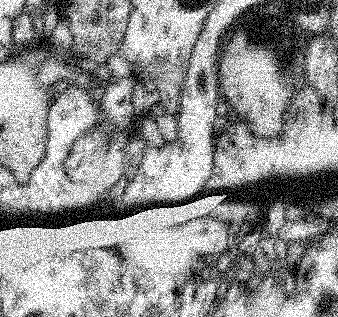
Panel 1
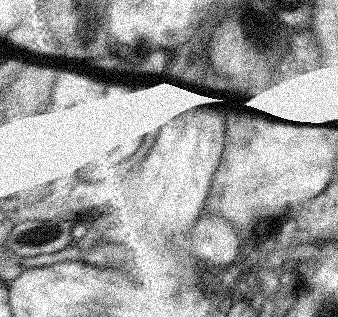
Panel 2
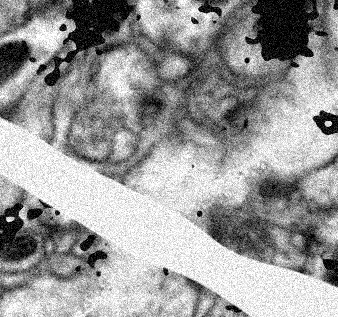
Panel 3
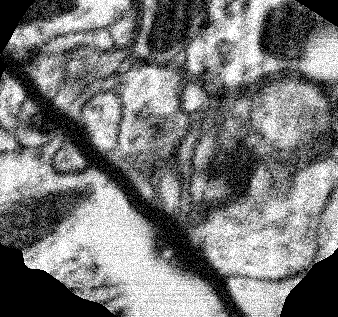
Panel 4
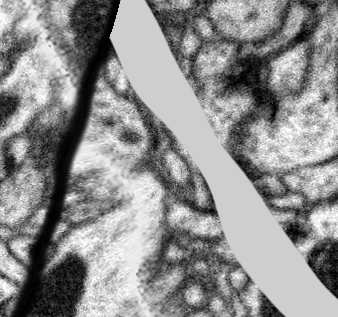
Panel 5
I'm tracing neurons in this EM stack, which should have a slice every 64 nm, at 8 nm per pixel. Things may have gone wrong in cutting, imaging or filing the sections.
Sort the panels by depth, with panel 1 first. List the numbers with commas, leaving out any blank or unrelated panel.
1, 2, 3, 4, 5

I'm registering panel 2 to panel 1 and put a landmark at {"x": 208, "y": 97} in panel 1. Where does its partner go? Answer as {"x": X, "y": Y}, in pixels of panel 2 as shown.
{"x": 196, "y": 75}

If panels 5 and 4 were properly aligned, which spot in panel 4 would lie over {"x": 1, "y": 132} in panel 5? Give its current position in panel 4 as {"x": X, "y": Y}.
{"x": 41, "y": 21}

